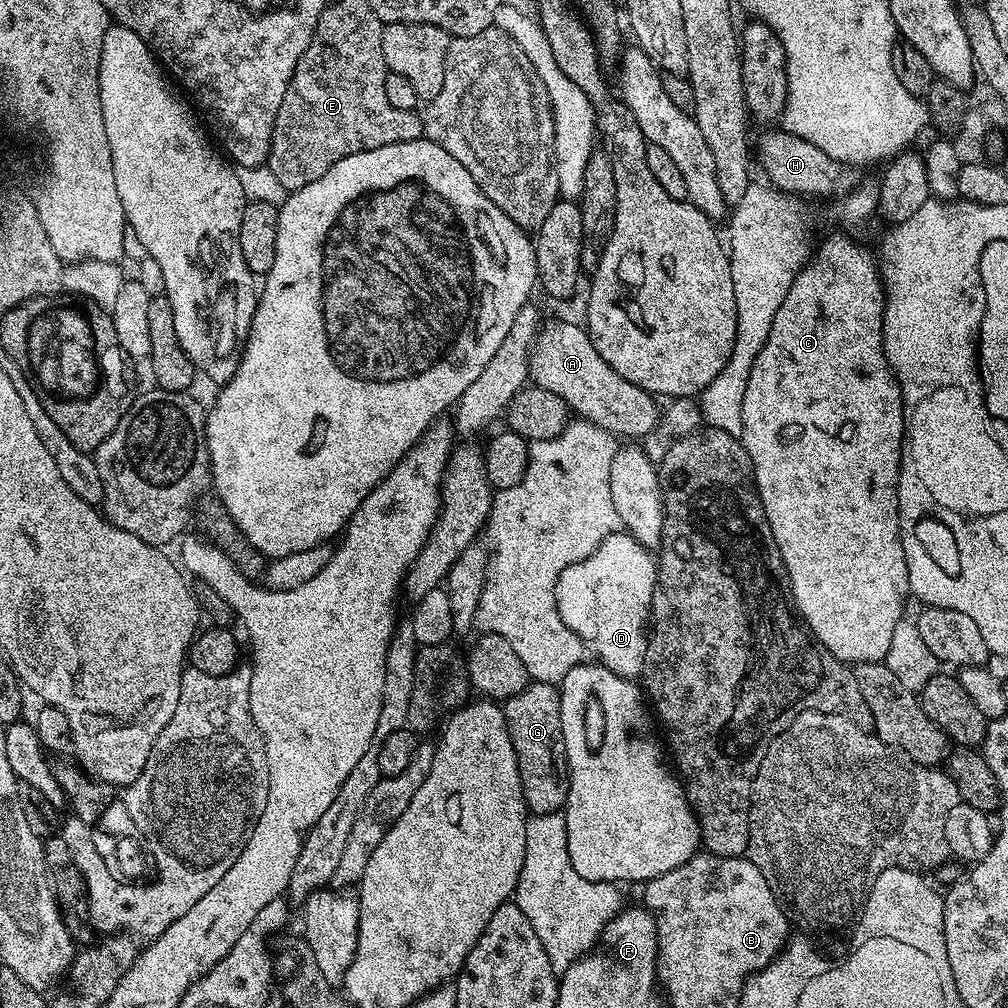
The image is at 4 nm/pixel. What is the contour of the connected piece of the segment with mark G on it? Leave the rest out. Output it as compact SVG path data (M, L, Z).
M530 682L509 700L503 701L504 717L518 758L524 803L532 816L550 814L563 809L568 801L568 759L562 738L560 689L554 684Z

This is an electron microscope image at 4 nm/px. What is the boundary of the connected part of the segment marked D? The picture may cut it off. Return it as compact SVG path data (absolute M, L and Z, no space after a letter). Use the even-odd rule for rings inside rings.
M617 530L612 534L608 535L604 539L598 548L600 556L596 556L596 608L592 608L592 612L588 612L588 616L592 616L592 620L563 620L570 628L574 630L576 634L583 640L587 645L594 646L598 656L597 659L604 664L608 669L614 670L616 674L628 679L637 679L644 671L645 664L645 652L648 649L648 638L647 633L650 628L651 613L652 613L652 602L653 592L656 589L658 583L658 564L655 557L651 554L651 551L641 546L641 544L632 537L629 533L622 530Z

